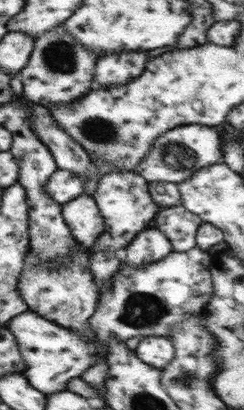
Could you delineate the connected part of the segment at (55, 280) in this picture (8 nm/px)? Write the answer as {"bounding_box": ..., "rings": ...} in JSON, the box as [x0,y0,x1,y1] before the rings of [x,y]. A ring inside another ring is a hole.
{"bounding_box":[17,244,100,345],"rings":[[[76,244],[69,264],[64,264],[61,268],[47,268],[39,264],[42,261],[35,256],[34,250],[28,250],[25,255],[25,267],[21,276],[17,277],[17,287],[30,311],[38,313],[48,321],[58,323],[63,328],[78,332],[86,338],[86,341],[96,345],[95,335],[89,327],[90,316],[96,311],[97,301],[100,298],[99,287],[89,268],[92,252],[92,249]]]}

